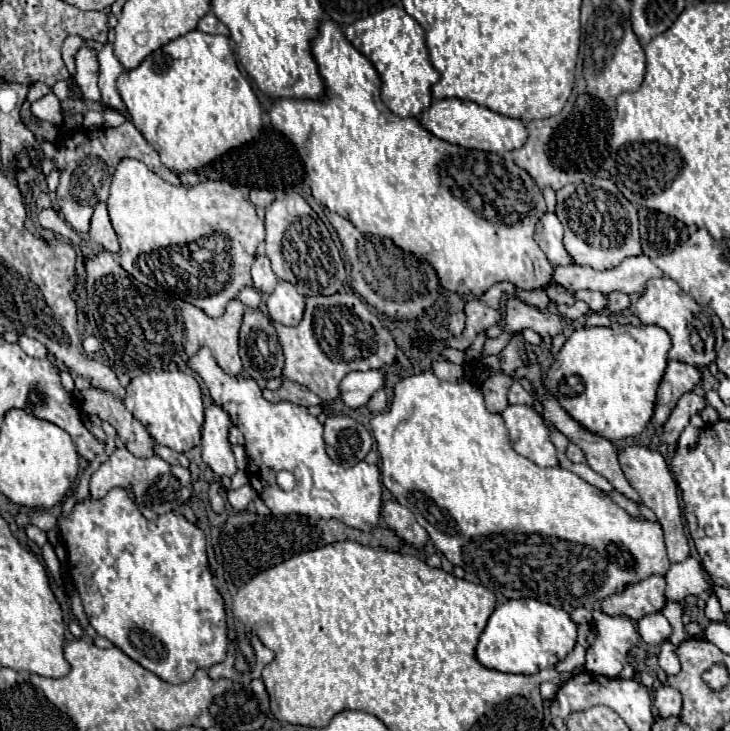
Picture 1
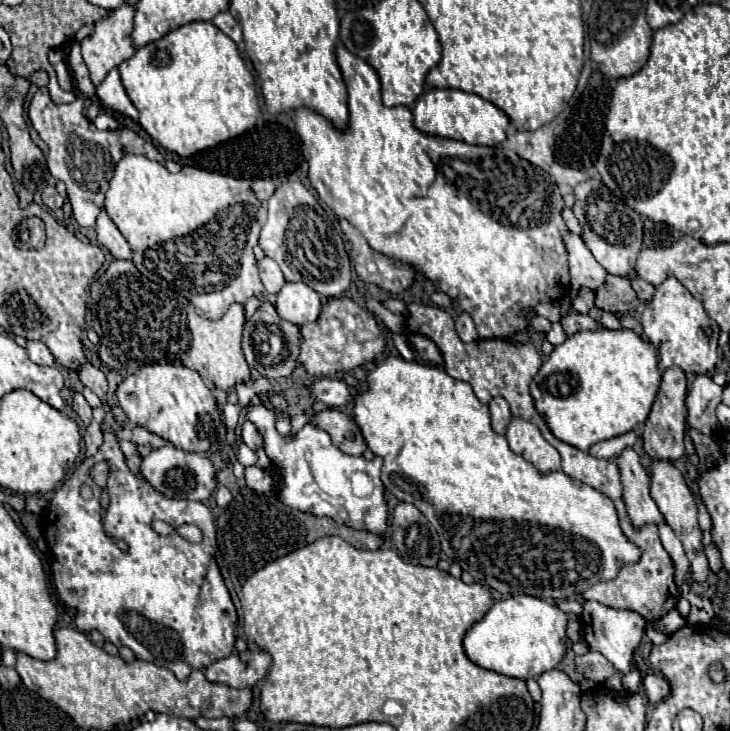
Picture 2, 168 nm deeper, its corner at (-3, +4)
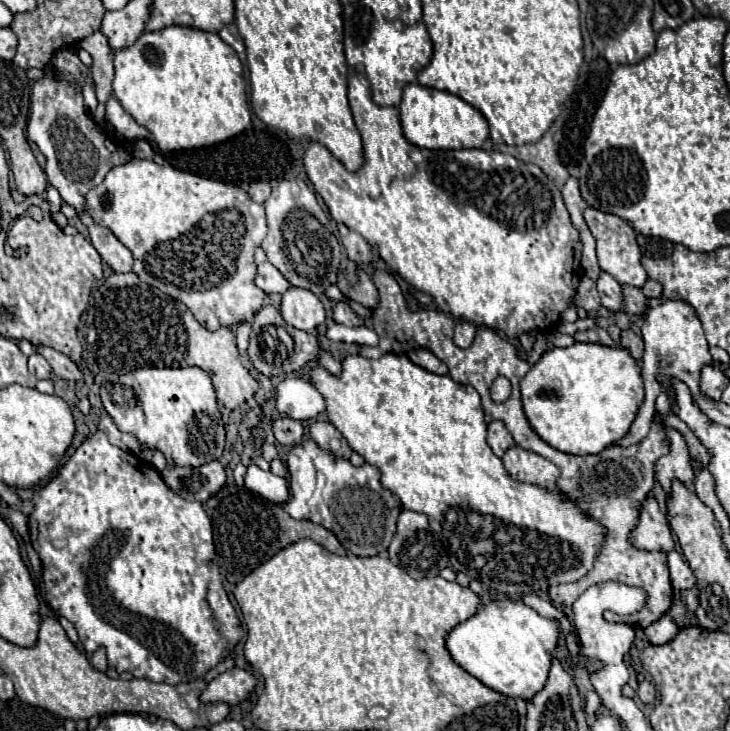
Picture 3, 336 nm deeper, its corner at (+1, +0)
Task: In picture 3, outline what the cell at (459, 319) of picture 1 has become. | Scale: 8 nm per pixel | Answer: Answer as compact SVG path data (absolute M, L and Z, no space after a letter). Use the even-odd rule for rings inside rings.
M459 322L459 324L455 326L455 344L457 344L459 348L471 346L475 332L477 332L477 328L475 328L471 322Z

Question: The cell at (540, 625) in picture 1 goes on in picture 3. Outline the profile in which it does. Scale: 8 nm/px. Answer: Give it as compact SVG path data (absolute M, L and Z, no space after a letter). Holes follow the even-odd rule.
M497 600L483 606L469 620L455 626L447 634L447 650L463 670L481 680L485 686L513 698L529 700L547 682L557 640L557 620L539 616L523 602Z

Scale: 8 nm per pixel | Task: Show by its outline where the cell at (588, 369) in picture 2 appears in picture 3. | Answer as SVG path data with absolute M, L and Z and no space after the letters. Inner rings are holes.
M575 342L569 348L551 348L541 360L525 374L521 380L523 410L531 428L549 446L567 454L599 454L611 442L621 440L645 400L645 388L641 378L641 368L627 348L621 346L601 346L593 342Z

